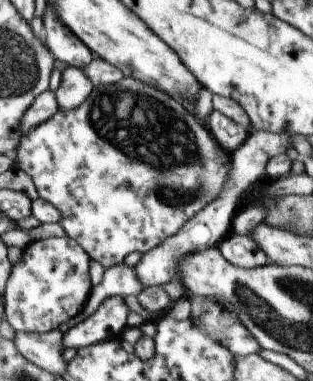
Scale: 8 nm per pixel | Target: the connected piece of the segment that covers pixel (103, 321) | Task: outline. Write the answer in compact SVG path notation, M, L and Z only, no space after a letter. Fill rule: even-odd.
M114 295L100 303L100 307L84 321L73 325L63 333L62 345L65 349L84 348L86 346L119 338L128 328L126 319L130 309L124 297Z

